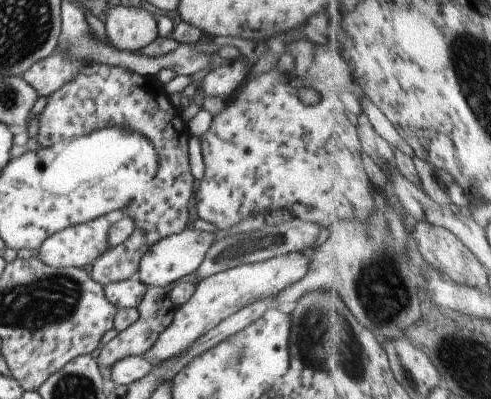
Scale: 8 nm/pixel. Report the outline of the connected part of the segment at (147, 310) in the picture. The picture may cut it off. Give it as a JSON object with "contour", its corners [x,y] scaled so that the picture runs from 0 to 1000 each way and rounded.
{"contour":[[[301,719],[289,757],[279,767],[281,802],[240,832],[228,852],[212,862],[206,872],[206,885],[198,905],[214,940],[222,932],[224,917],[232,917],[248,897],[261,897],[265,892],[289,895],[308,872],[314,872],[314,862],[322,857],[324,837],[350,812],[358,772],[360,767],[350,759],[344,732],[336,719]]]}

